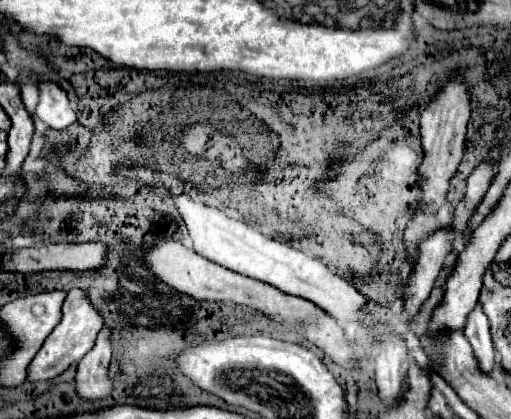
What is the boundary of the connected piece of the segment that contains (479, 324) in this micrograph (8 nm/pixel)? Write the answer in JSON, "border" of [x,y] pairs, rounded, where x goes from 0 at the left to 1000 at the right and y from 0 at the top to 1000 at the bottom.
{"border":[[[932,733],[912,771],[908,785],[912,809],[920,814],[924,833],[928,833],[928,852],[935,857],[935,871],[943,871],[943,885],[951,885],[951,895],[963,890],[967,881],[967,828],[963,828],[963,809],[959,809],[959,776],[955,776],[955,757],[947,752],[947,742],[939,742],[939,733]]]}

